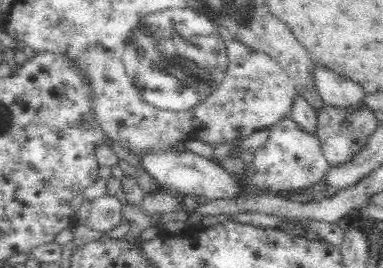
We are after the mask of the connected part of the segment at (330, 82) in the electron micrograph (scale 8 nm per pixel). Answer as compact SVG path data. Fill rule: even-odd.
M315 64L313 67L313 81L324 104L343 110L360 106L366 94L358 83L335 74L323 65Z

